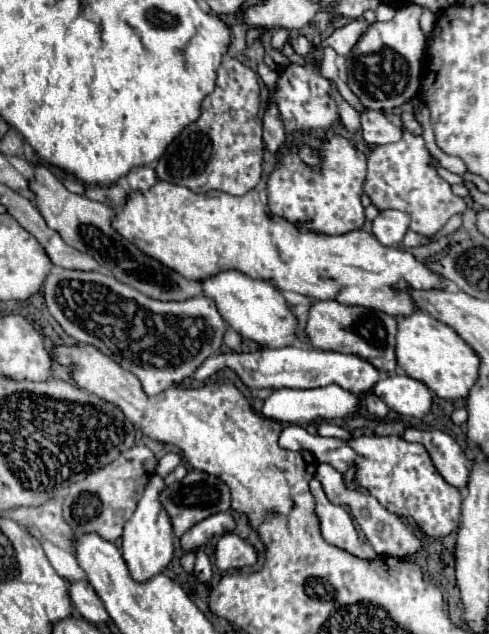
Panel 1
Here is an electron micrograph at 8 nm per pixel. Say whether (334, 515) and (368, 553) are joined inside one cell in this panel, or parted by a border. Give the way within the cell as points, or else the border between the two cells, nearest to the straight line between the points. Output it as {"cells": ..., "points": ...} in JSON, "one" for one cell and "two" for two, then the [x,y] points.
{"cells":"one","points":[[366,553]]}

